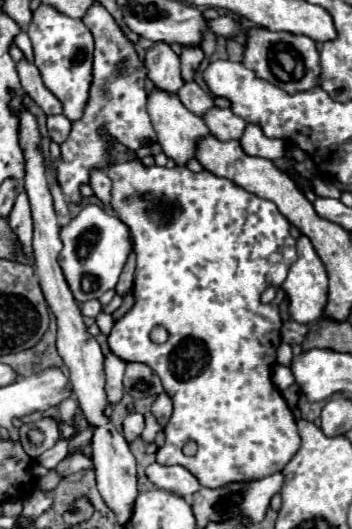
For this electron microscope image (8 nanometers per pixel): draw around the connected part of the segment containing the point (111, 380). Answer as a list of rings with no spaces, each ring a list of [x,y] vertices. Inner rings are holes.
[[[112,352],[106,356],[106,362],[104,362],[104,370],[106,370],[106,394],[108,394],[108,402],[110,404],[120,402],[120,398],[124,394],[124,388],[122,388],[124,368],[126,368],[124,360],[120,360]]]

